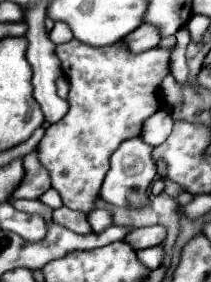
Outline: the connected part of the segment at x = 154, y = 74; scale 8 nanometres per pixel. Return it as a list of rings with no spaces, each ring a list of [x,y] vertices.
[[[72,39],[68,43],[56,45],[56,55],[62,61],[64,77],[70,83],[68,105],[70,111],[54,125],[46,129],[38,149],[40,149],[40,163],[48,169],[52,177],[52,187],[62,195],[62,201],[68,209],[80,211],[88,215],[94,211],[96,199],[100,195],[102,181],[110,167],[110,155],[118,149],[118,145],[130,137],[138,137],[142,133],[144,121],[160,109],[158,87],[162,79],[170,73],[170,53],[172,49],[154,47],[144,53],[132,53],[124,41],[108,45],[108,47],[92,47]]]

